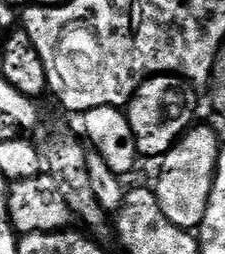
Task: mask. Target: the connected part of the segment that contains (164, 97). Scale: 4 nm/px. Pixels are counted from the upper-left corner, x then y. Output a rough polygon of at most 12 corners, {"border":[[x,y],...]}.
{"border":[[172,74],[140,84],[124,113],[143,159],[195,125],[195,87]]}

